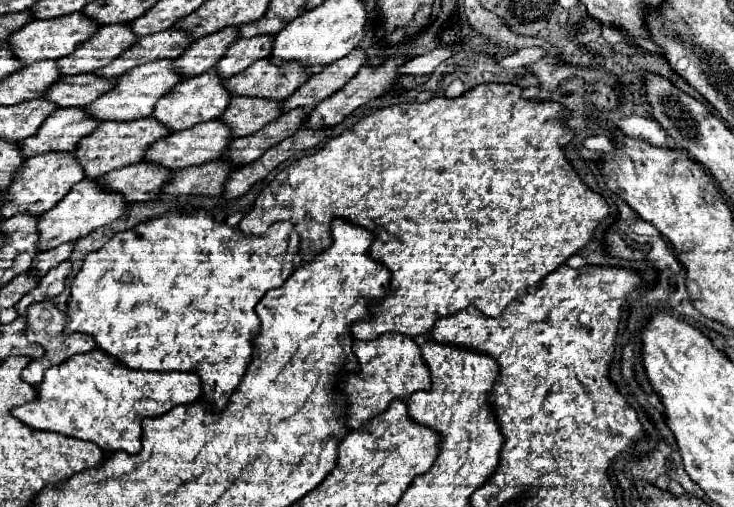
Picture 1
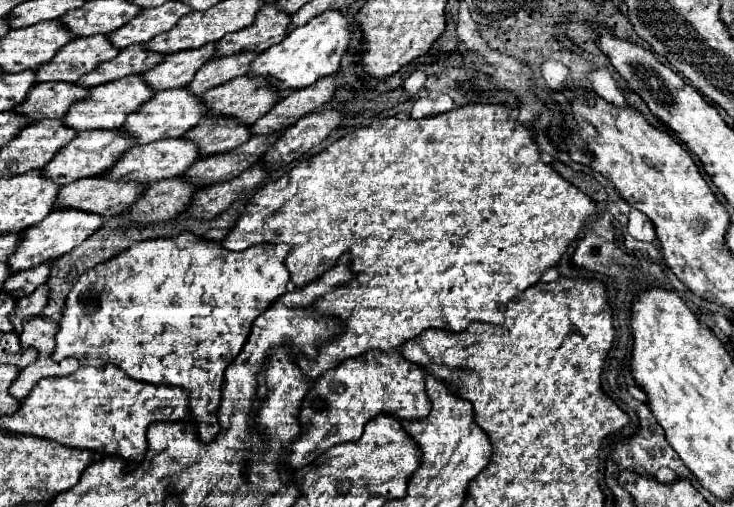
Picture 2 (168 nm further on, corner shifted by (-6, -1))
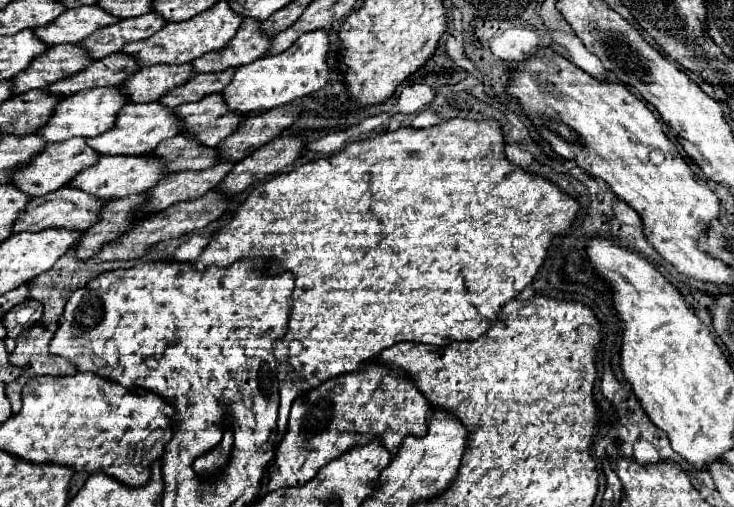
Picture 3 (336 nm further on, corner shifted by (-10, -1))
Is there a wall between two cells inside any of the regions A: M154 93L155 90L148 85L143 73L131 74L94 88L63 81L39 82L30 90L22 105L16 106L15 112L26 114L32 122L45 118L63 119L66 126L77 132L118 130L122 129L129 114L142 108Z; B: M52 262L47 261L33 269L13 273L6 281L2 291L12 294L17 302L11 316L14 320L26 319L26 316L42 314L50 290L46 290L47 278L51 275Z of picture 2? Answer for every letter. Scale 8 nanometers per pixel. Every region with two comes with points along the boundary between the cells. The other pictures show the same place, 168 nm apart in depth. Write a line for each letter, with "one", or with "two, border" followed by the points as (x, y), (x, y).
A: two, border (91, 88), (85, 97), (76, 101), (66, 111), (63, 119)
B: two, border (43, 284), (38, 285), (32, 293), (17, 299)

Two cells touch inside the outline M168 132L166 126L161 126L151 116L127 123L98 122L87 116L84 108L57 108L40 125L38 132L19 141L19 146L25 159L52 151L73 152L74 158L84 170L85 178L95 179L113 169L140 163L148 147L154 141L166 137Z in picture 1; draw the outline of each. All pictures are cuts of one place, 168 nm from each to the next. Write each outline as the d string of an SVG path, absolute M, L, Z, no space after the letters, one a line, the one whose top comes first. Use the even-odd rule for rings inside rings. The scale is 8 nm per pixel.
M57 108L35 135L19 141L23 158L52 151L73 152L78 141L93 133L98 125L98 121L85 114L84 108Z
M144 117L143 120L129 121L127 123L117 123L112 121L99 122L93 133L86 135L78 141L78 145L73 149L76 161L84 170L85 178L95 179L105 175L113 169L140 163L144 158L148 147L162 137L168 135L166 126L161 126L154 117Z

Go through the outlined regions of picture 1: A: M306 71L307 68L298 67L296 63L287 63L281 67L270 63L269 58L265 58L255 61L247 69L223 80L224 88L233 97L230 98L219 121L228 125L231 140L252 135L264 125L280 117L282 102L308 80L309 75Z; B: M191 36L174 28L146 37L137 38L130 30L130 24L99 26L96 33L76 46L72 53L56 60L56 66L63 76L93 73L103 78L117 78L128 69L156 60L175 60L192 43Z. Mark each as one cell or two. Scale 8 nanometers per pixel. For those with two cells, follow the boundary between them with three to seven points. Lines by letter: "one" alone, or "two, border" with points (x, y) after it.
A: two, border (233, 96), (260, 97), (281, 102)
B: two, border (137, 39), (112, 60), (92, 72)

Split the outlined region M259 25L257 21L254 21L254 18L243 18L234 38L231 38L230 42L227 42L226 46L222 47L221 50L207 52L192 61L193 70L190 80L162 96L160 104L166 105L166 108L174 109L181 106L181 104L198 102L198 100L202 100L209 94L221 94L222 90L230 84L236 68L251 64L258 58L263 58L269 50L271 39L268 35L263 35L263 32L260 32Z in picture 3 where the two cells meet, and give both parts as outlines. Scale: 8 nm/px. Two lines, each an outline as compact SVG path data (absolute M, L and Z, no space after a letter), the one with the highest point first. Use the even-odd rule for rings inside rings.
M243 18L234 38L226 46L221 50L207 52L192 61L192 77L236 69L263 58L271 46L271 39L260 32L259 25L254 18Z
M228 69L216 73L197 74L182 83L182 86L178 86L162 96L160 104L166 105L166 108L174 109L181 104L198 102L209 94L221 94L222 90L230 84L234 73L235 69Z

